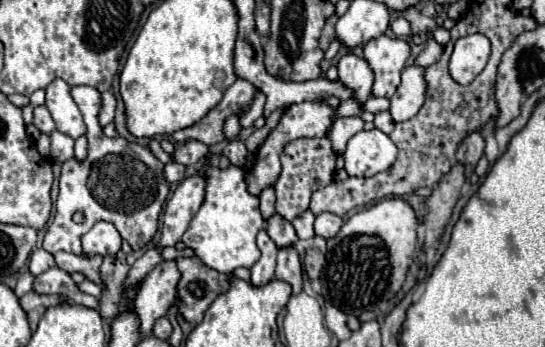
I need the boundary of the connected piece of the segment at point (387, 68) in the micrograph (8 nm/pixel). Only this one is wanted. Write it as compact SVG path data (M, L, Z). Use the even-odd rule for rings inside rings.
M378 37L366 45L366 61L374 73L374 97L390 99L400 85L400 73L410 57L410 43L398 37Z

